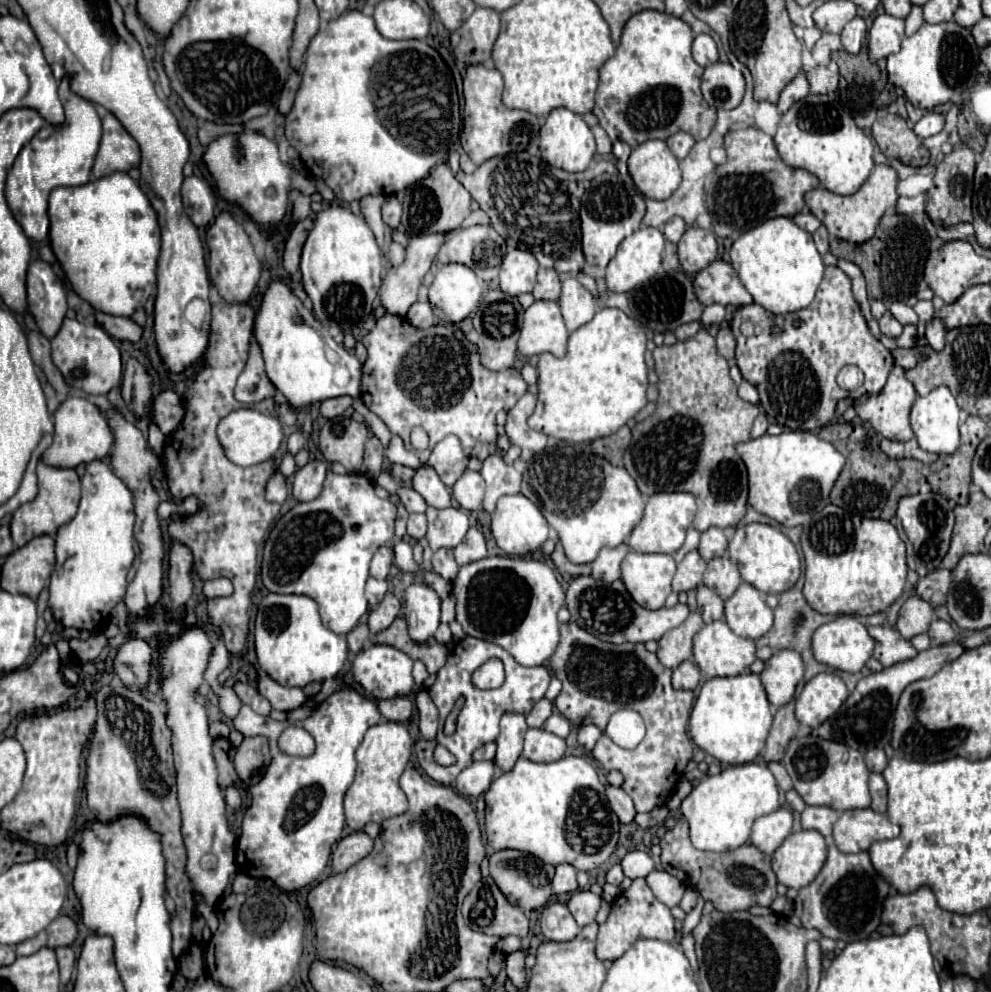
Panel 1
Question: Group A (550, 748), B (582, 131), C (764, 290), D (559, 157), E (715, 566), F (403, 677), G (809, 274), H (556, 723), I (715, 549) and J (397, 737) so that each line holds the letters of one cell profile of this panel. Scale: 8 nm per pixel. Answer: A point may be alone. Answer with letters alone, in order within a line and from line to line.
A
B D
C G
E
F
H
I
J

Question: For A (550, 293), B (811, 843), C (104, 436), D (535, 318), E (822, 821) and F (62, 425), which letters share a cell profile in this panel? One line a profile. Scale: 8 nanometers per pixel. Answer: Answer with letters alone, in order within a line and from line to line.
A
B
C F
D
E

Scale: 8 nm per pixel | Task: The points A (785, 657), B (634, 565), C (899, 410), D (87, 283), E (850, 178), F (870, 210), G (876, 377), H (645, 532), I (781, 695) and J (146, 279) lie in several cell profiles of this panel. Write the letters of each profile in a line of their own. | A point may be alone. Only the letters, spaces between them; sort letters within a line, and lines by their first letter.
A I
B
C
D J
E
F
G
H

